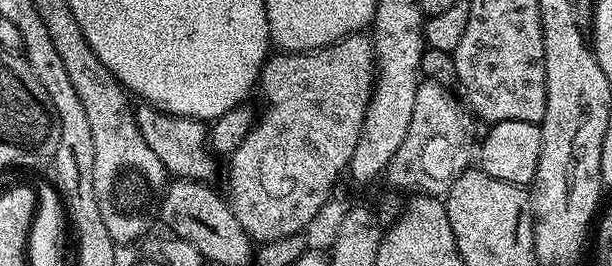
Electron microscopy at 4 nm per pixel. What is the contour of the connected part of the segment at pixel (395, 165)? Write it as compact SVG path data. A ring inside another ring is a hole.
M429 77L418 84L416 106L412 108L412 121L408 124L408 137L404 137L400 149L396 149L396 157L392 157L388 168L389 186L395 192L445 196L456 177L471 166L470 131L466 128L466 119L453 93L446 87L449 86L445 82Z

